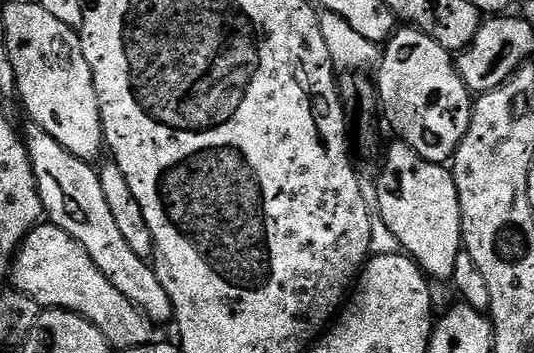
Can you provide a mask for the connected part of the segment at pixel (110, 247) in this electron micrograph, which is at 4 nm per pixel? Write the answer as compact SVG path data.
M31 126L31 129L25 132L25 143L35 171L35 181L39 187L39 197L43 203L46 219L70 234L87 251L89 258L93 258L101 274L111 279L113 286L117 286L117 290L121 290L125 298L129 298L137 305L143 311L143 315L151 319L152 324L170 325L175 315L173 302L169 302L169 294L165 294L165 286L161 286L154 267L148 261L137 258L137 254L133 254L131 247L126 244L121 230L117 230L117 222L113 222L113 213L109 211L109 205L105 202L105 194L101 190L98 171L88 161L77 158L69 150L65 150L61 142L54 140L49 133L38 126Z

